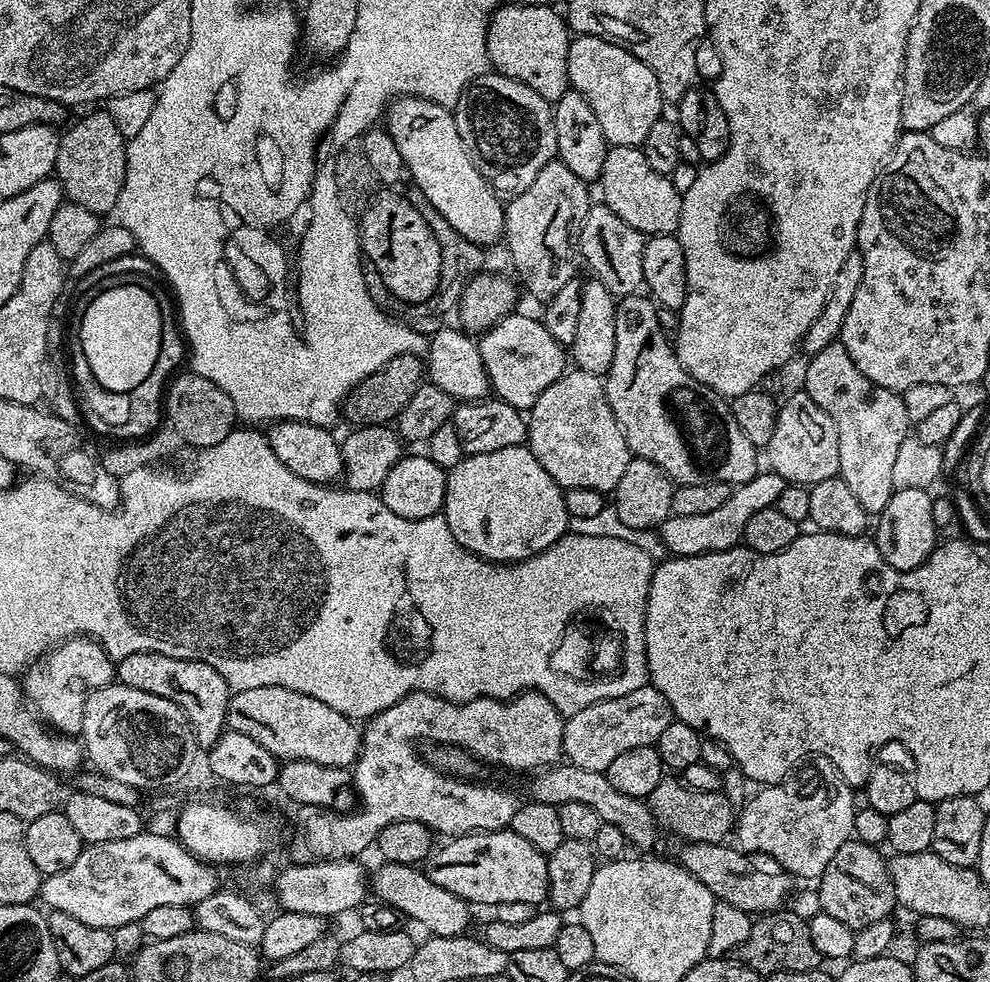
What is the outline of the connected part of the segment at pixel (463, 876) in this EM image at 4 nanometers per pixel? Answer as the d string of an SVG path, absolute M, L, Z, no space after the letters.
M511 830L498 832L470 832L456 834L449 844L444 844L431 851L426 859L426 871L430 882L458 894L458 898L467 900L469 905L485 904L491 906L498 902L530 902L540 906L548 898L548 857L543 852L534 850L526 838L518 838Z

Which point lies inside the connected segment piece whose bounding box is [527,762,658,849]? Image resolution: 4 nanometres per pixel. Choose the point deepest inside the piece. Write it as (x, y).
(562, 782)

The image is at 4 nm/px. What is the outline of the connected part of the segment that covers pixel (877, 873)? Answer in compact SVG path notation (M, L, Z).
M855 838L847 840L818 877L820 911L830 914L830 918L838 918L838 922L846 922L846 926L854 930L870 926L870 922L889 919L893 915L892 907L897 907L898 901L888 860L880 851L877 845L863 844Z

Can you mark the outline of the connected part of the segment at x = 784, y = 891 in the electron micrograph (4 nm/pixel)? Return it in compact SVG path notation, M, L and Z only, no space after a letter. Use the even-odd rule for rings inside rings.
M727 843L719 844L689 844L683 845L678 863L710 890L721 904L738 906L738 910L749 914L775 912L785 907L786 901L793 895L793 877L783 870L767 872L764 868L755 868L749 857L739 847L727 848Z

